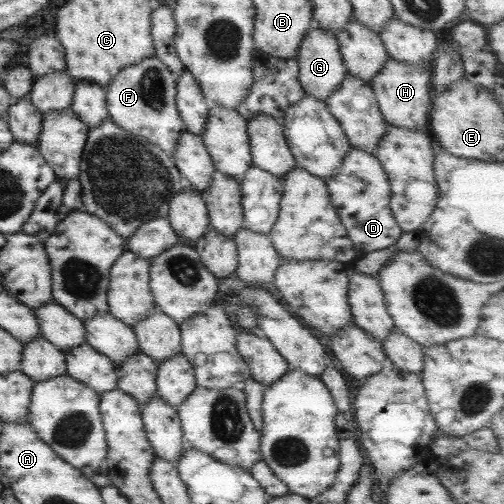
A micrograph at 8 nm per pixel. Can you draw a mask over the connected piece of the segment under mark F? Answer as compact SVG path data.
M155 54L125 66L106 88L109 119L120 128L158 145L172 156L181 132L185 130L176 104L177 79Z

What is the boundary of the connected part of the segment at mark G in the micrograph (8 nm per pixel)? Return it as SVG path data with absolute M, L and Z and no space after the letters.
M313 24L302 39L297 52L299 66L298 80L305 94L309 94L318 100L325 101L340 86L347 77L347 70L340 54L340 45L335 33L330 30L322 30L319 25Z

